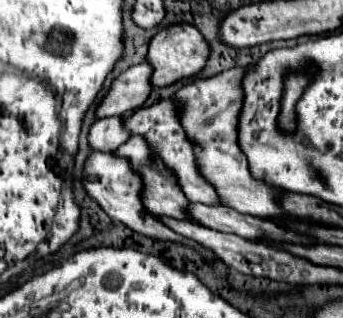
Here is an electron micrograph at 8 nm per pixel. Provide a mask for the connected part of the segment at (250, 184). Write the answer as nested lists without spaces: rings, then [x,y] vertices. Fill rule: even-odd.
[[[232,68],[212,78],[198,78],[190,84],[184,84],[170,98],[184,108],[182,128],[186,130],[186,138],[194,142],[194,150],[198,150],[198,166],[202,166],[202,174],[206,172],[206,178],[210,178],[214,190],[218,190],[222,204],[250,216],[282,218],[284,212],[276,204],[280,188],[272,188],[250,176],[248,162],[236,142],[236,124],[242,108],[242,76],[244,68]]]

